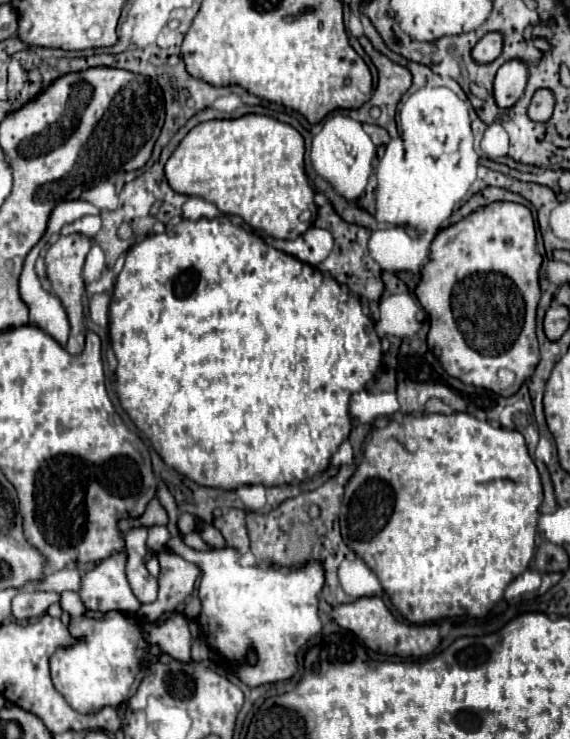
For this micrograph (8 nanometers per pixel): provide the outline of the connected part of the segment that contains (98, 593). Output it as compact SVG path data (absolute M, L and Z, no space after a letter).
M115 553L83 575L79 595L88 610L103 613L121 611L129 615L137 613L141 603L127 583L125 561L125 553Z

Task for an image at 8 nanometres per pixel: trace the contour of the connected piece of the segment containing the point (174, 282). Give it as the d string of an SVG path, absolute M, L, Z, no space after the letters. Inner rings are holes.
M227 217L199 221L183 219L165 233L151 235L135 243L127 253L125 265L115 283L113 305L109 309L109 331L111 347L117 357L115 391L123 411L151 441L153 449L169 467L199 485L215 489L237 489L241 485L273 487L303 481L325 471L331 455L351 431L349 397L355 391L365 389L365 385L383 369L381 341L375 333L373 321L361 311L359 299L351 299L347 293L343 293L335 279L325 277L319 269L301 263L283 251L267 247L261 237L255 237L243 227L233 225Z

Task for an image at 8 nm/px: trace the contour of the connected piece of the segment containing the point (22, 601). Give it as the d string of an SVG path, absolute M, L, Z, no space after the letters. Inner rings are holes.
M25 589L13 601L13 615L15 615L17 621L39 617L39 615L45 615L47 607L53 605L53 603L59 603L59 595L57 593Z

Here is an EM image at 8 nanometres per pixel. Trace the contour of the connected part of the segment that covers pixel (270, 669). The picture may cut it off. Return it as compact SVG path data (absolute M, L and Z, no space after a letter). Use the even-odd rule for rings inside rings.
M159 481L157 499L169 515L167 527L171 529L171 539L167 545L183 559L195 563L201 571L199 599L203 609L197 623L205 635L205 641L209 633L209 643L219 653L223 653L223 657L235 661L237 677L249 687L289 679L297 671L295 655L299 647L303 647L321 629L321 619L317 611L317 595L325 585L321 563L311 561L301 569L291 569L289 573L283 573L279 567L241 567L237 565L237 551L231 547L195 551L187 547L179 537L179 529L175 527L179 511L173 495L163 481ZM249 647L259 653L259 661L255 667L243 665L243 657L247 655Z

